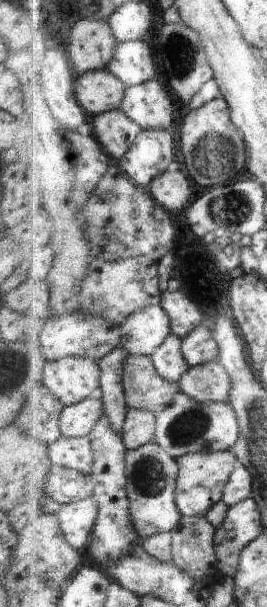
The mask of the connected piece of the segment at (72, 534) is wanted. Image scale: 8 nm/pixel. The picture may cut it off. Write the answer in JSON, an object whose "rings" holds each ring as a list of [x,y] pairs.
{"rings":[[[94,497],[62,506],[59,517],[70,545],[81,551],[90,546],[100,513],[100,504]]]}

